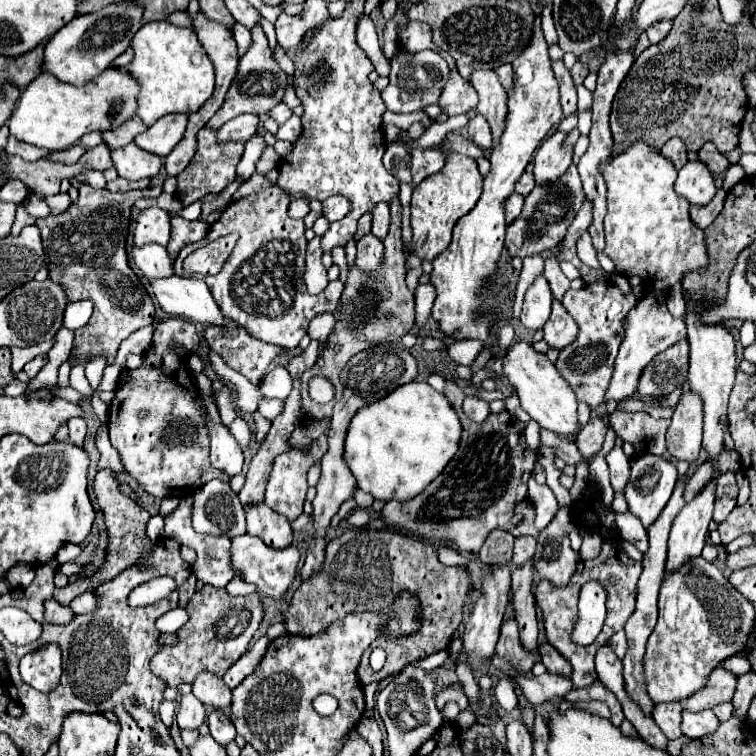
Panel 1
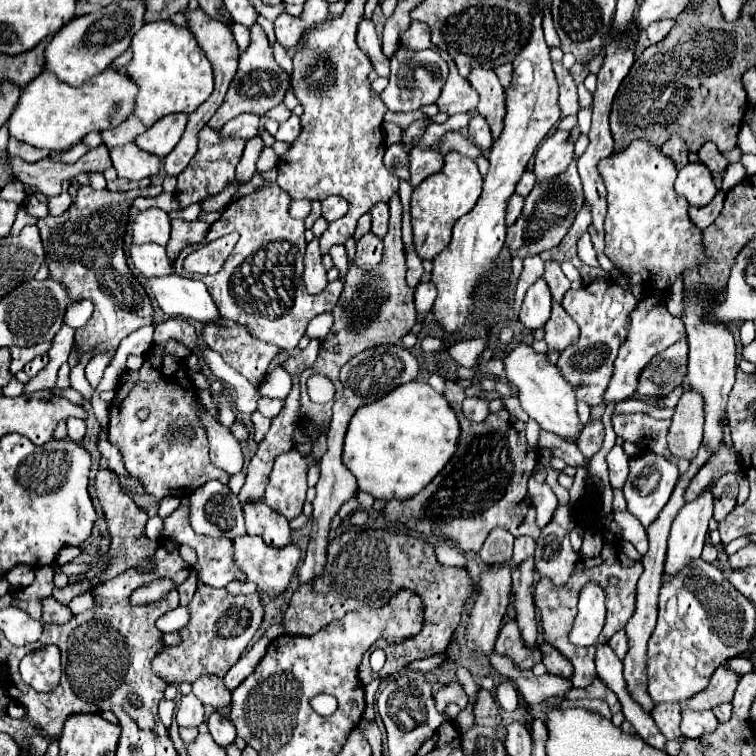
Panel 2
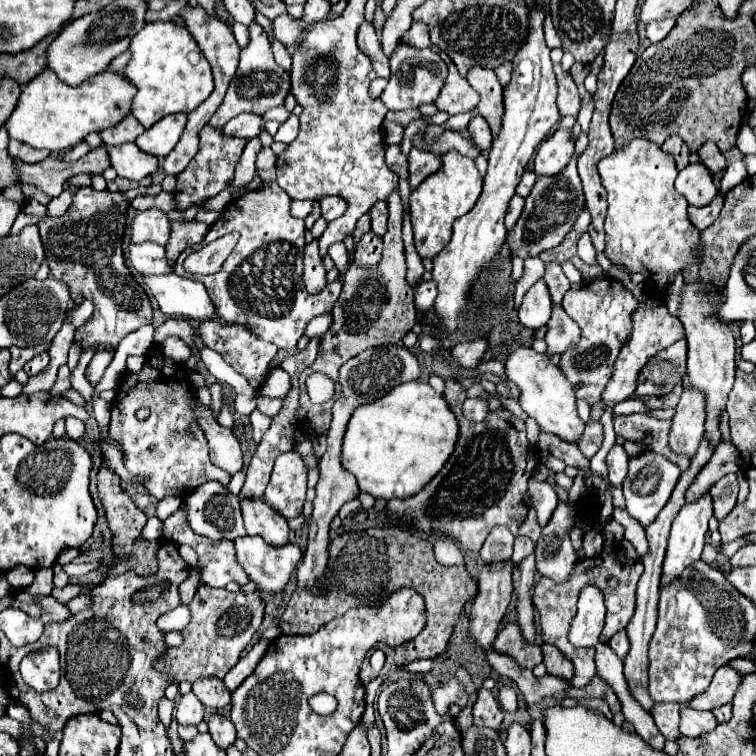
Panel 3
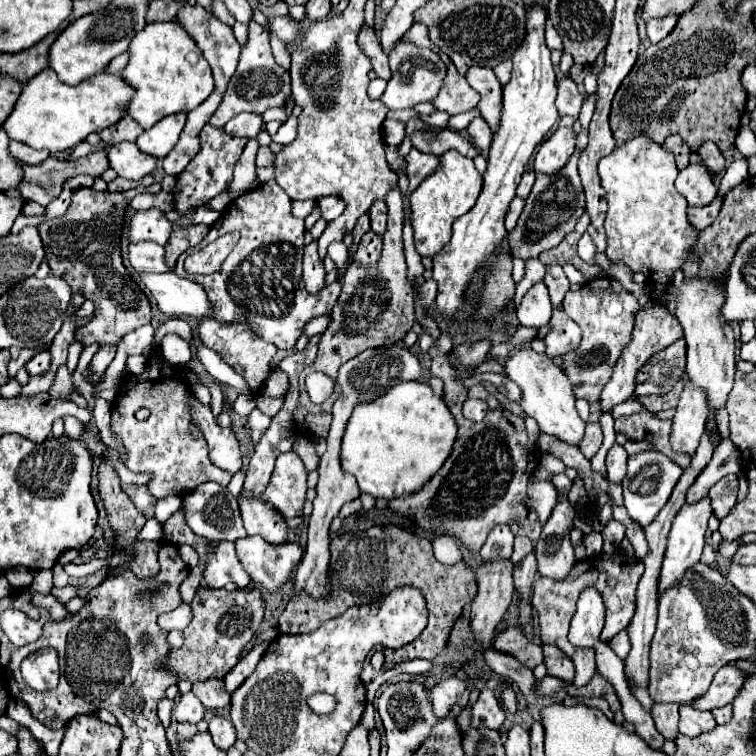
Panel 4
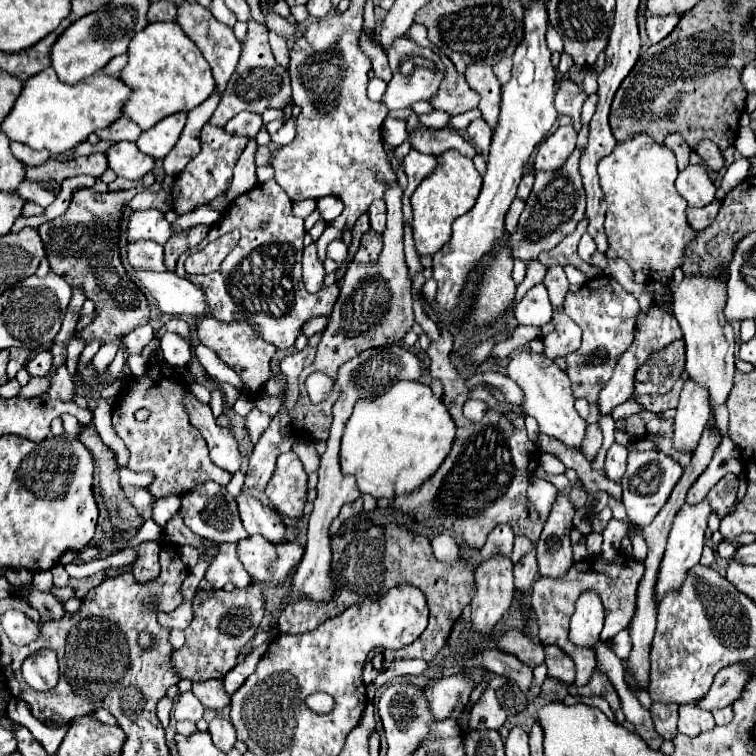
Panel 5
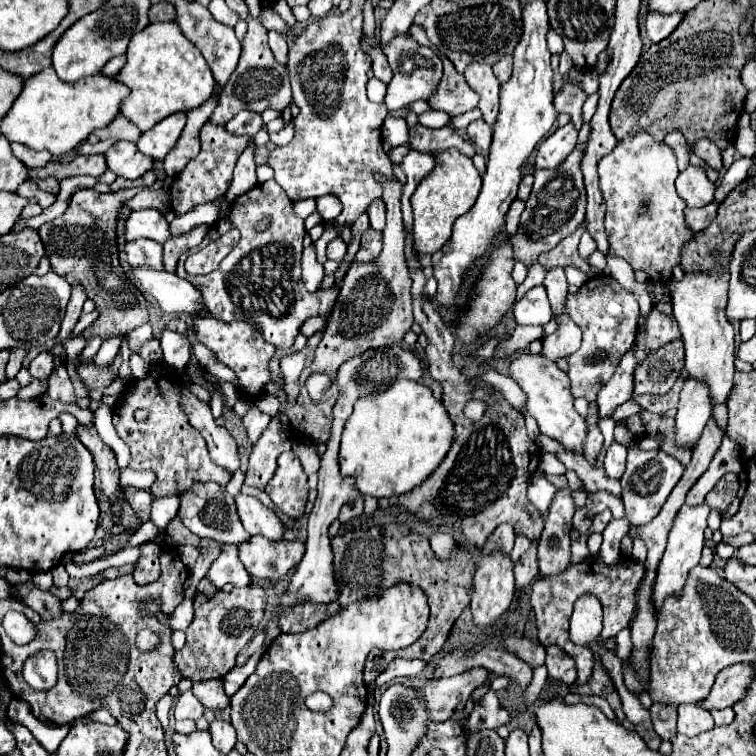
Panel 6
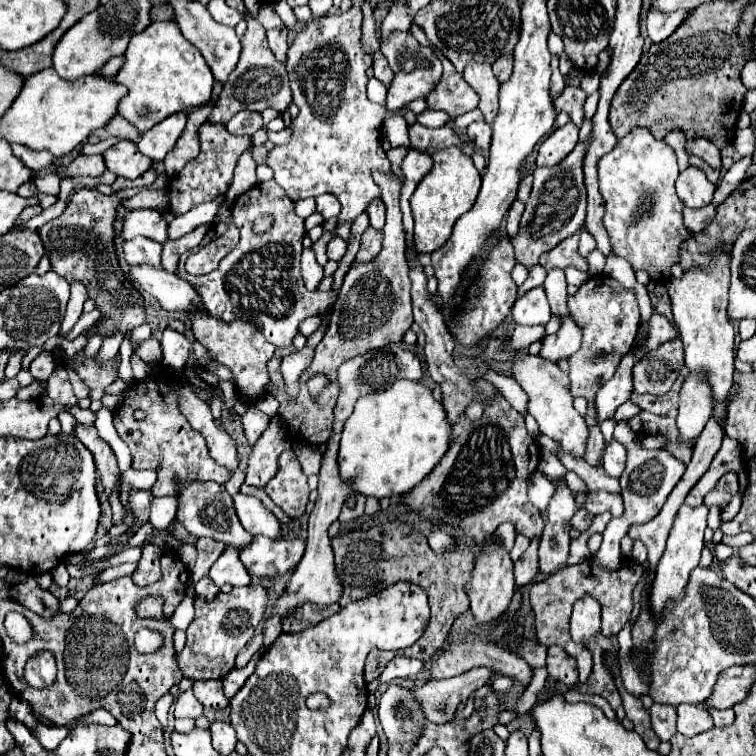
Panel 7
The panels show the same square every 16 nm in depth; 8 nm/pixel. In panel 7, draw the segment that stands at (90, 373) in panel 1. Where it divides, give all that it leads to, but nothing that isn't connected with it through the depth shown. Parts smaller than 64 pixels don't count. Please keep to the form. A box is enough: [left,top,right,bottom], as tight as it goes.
[96,334,122,362]

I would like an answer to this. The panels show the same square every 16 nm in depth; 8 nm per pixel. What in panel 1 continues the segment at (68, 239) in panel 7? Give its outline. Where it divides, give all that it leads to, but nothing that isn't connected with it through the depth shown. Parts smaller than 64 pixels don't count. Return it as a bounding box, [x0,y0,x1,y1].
[36,184,154,364]

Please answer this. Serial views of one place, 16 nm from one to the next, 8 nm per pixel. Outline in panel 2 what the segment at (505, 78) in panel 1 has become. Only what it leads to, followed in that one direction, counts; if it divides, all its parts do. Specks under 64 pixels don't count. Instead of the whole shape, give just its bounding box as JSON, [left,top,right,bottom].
[496,64,512,88]

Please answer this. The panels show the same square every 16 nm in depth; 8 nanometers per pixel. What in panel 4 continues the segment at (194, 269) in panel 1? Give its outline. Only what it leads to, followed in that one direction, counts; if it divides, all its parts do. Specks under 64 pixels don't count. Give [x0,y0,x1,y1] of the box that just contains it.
[184,232,238,274]

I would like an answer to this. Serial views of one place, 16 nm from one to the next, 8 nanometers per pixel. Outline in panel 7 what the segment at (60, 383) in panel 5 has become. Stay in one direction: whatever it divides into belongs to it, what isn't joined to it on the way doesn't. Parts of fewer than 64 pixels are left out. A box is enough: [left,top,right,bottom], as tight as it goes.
[46,366,78,404]

